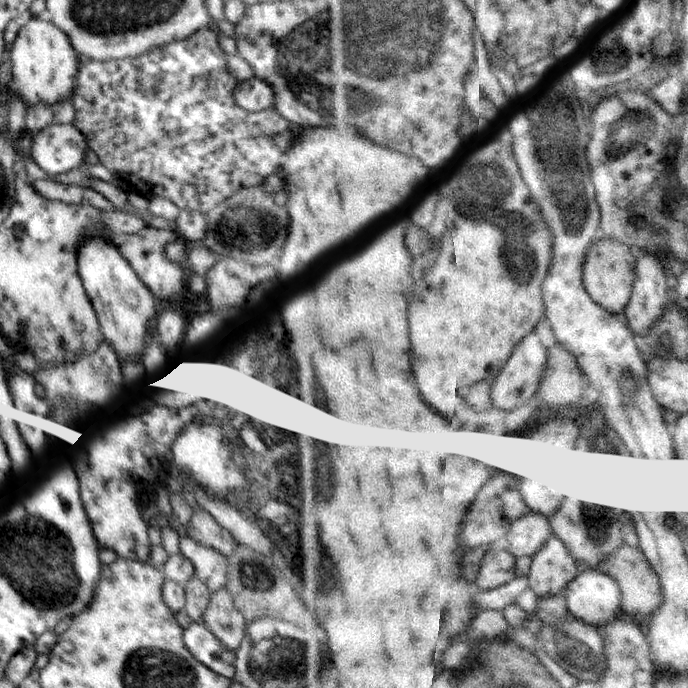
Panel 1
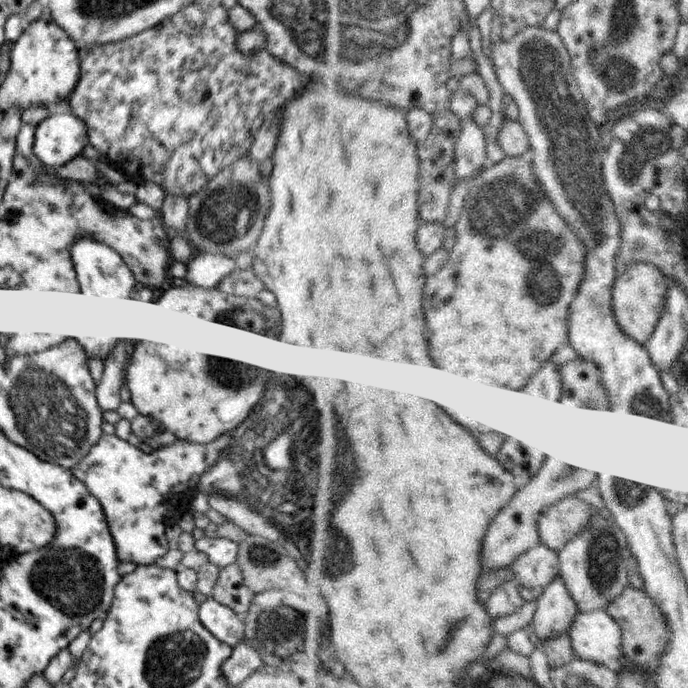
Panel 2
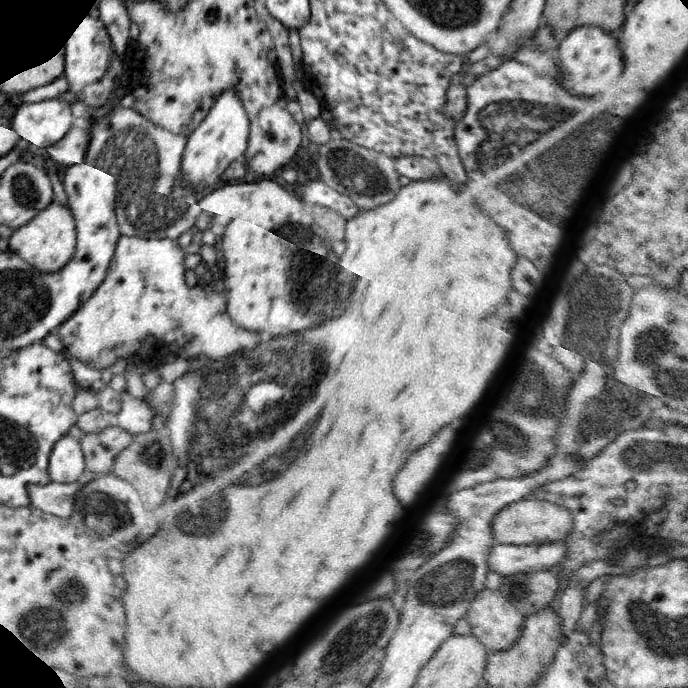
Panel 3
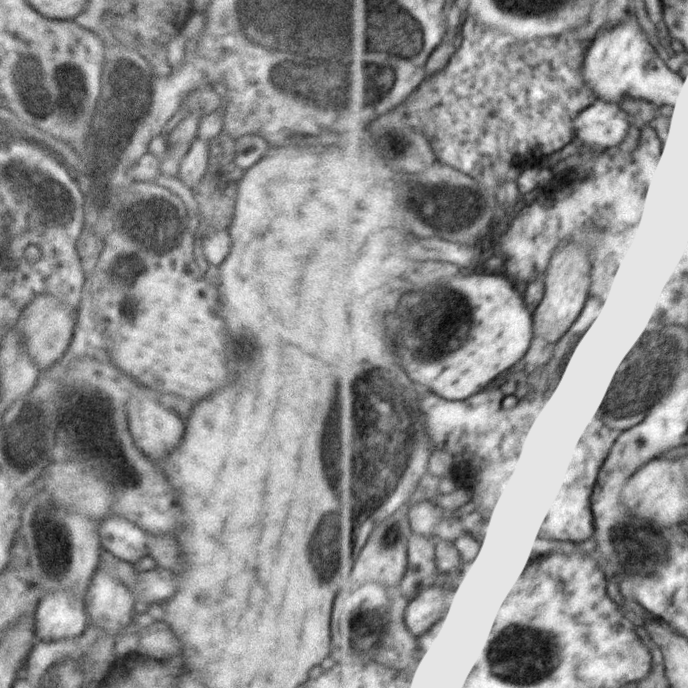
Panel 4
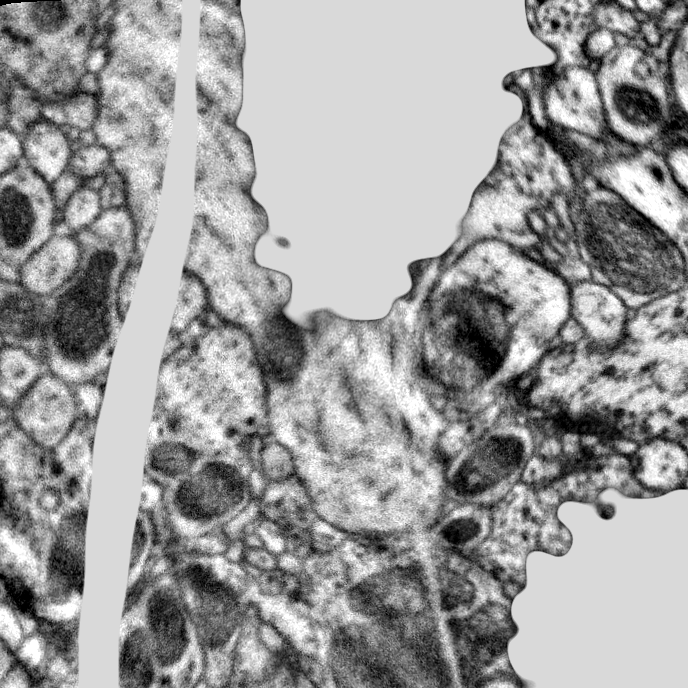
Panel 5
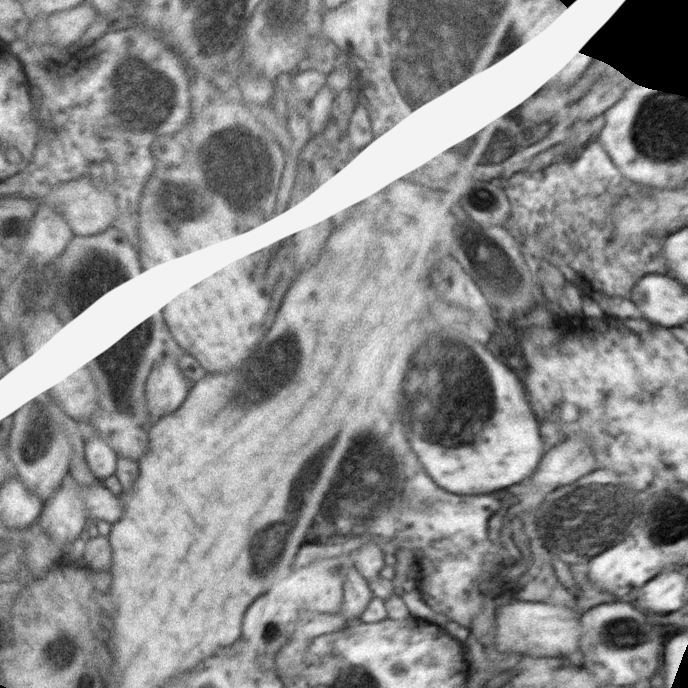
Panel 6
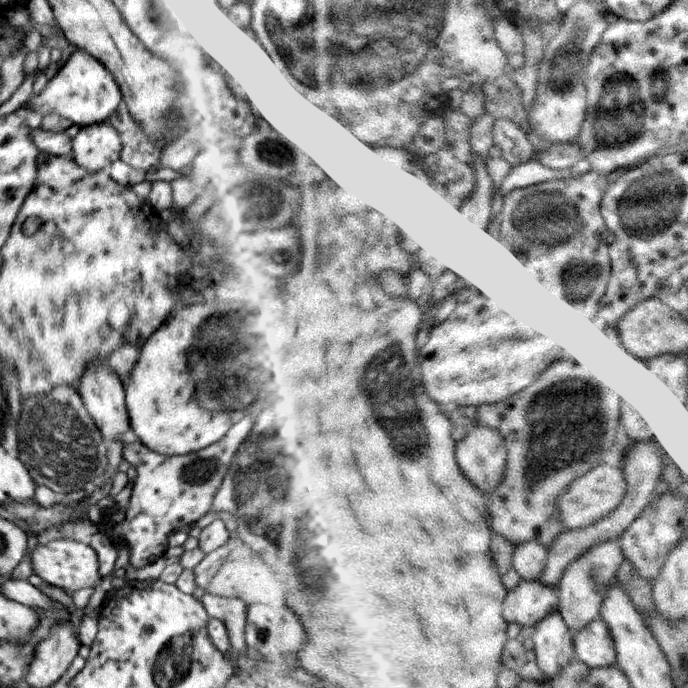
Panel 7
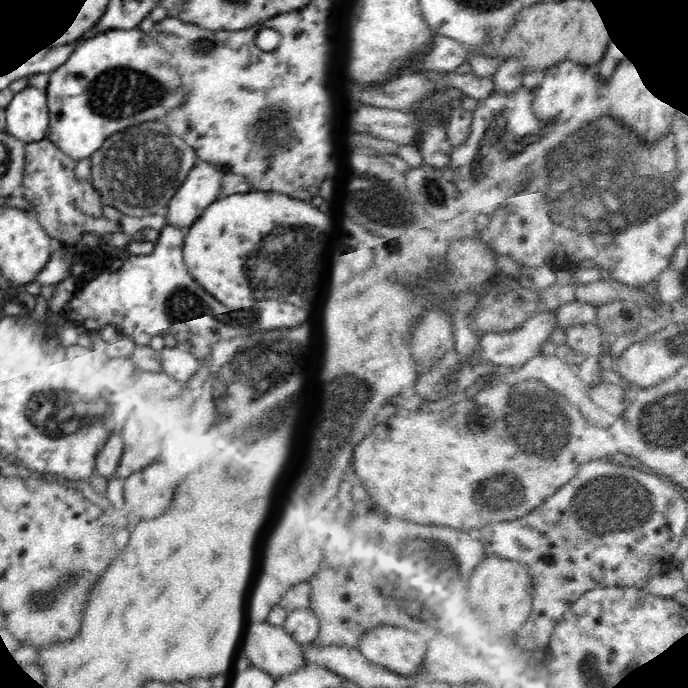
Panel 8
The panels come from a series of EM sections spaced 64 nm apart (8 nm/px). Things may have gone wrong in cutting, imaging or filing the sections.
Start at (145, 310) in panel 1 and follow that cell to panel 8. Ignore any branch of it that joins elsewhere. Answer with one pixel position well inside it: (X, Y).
(201, 188)

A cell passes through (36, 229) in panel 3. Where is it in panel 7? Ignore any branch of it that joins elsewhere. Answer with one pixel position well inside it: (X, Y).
(69, 565)

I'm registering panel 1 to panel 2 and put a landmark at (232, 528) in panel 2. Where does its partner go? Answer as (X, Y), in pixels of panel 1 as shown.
(220, 534)

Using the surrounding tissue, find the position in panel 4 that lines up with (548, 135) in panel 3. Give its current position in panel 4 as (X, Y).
(364, 21)

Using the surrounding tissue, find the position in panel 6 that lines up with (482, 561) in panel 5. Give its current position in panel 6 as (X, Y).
(512, 178)

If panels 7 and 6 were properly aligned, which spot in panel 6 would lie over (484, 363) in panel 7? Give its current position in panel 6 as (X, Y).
(205, 316)

